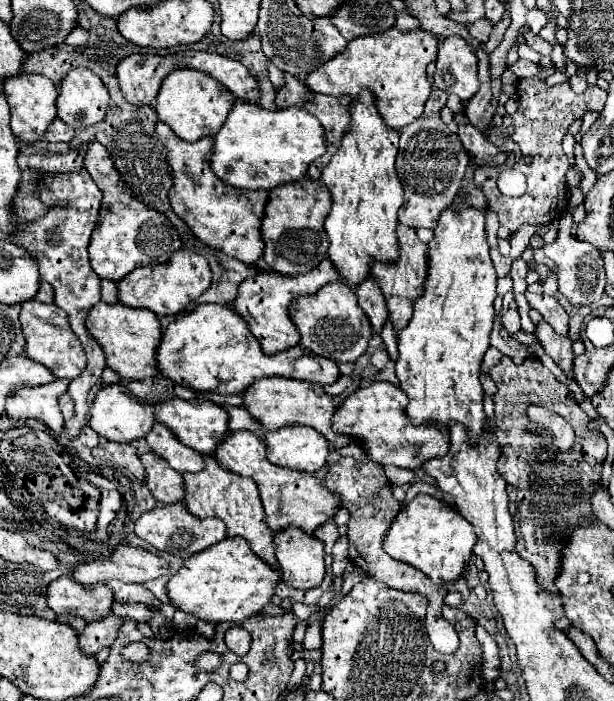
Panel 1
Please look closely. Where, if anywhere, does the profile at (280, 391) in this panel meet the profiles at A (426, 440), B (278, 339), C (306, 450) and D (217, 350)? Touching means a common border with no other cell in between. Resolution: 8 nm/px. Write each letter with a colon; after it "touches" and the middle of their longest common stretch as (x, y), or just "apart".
A: touches (343, 433)
B: apart
C: touches (305, 425)
D: touches (285, 377)

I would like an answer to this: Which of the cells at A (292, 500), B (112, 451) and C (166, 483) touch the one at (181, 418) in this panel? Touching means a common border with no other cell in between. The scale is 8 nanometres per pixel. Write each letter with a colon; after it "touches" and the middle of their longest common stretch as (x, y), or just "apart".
A: touches (221, 441)
B: apart
C: apart

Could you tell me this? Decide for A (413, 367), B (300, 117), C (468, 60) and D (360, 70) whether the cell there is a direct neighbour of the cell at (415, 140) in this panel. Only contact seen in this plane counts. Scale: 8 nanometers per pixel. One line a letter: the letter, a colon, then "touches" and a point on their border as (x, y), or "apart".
A: touches (442, 210)
B: apart
C: touches (443, 90)
D: touches (419, 115)

